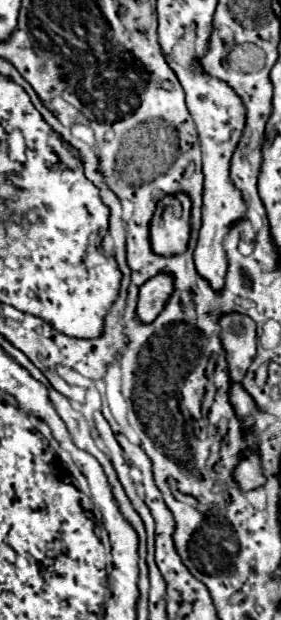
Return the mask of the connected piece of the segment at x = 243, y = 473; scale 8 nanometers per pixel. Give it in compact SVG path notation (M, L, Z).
M251 452L243 464L239 464L239 468L235 468L235 480L239 482L243 492L249 492L253 488L259 488L265 484L265 476L259 464L259 456L255 452Z

